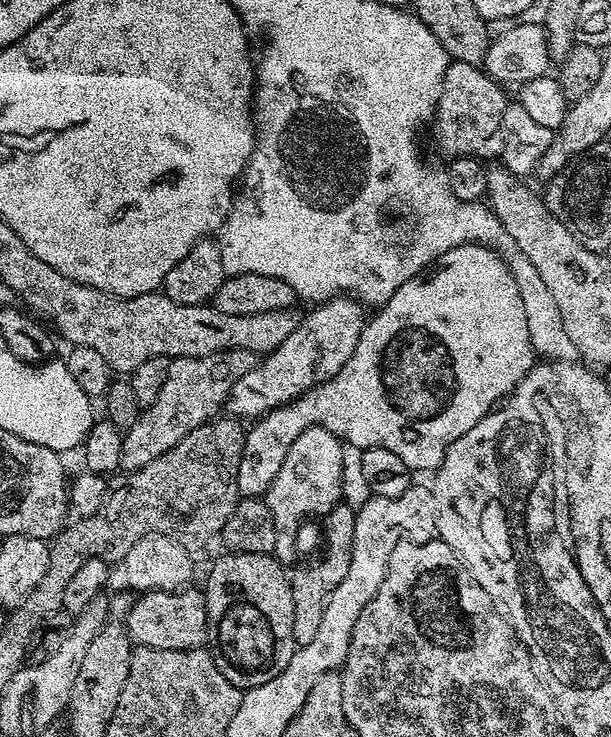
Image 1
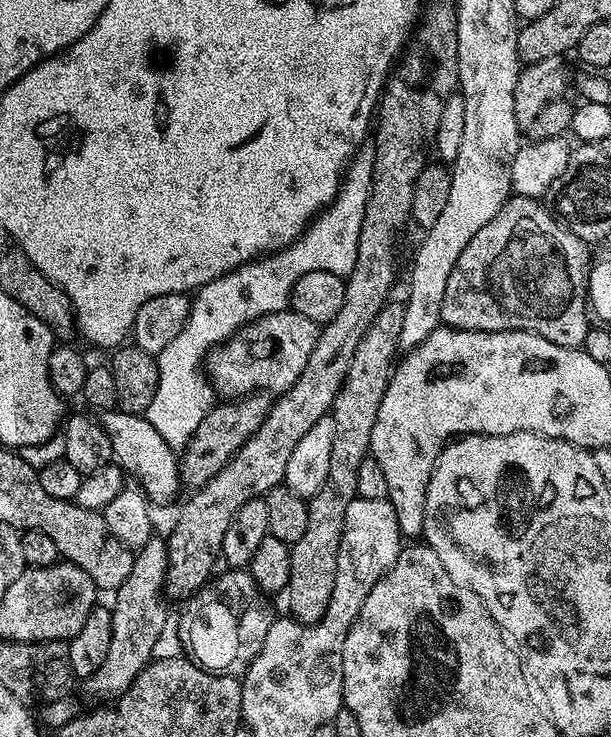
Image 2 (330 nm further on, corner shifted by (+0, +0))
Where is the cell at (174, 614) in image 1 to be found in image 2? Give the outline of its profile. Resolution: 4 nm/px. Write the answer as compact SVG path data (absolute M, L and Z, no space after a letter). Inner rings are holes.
M224 570L218 576L185 603L189 604L178 619L180 643L183 651L207 672L240 678L252 665L254 658L258 658L274 613L268 605L269 597L256 587L251 571Z

